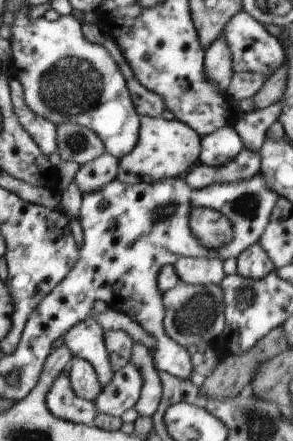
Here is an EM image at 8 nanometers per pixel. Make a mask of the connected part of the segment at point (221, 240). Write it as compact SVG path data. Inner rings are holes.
M195 207L189 222L198 239L211 249L221 249L231 240L230 224L215 209Z

